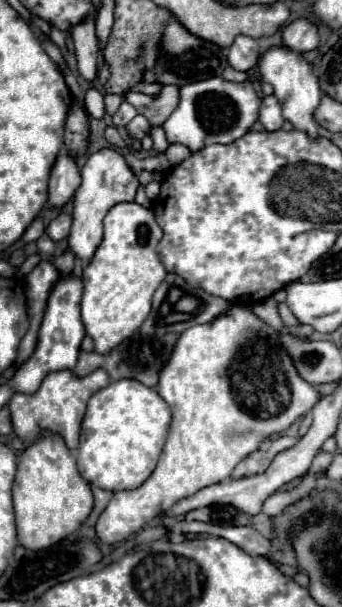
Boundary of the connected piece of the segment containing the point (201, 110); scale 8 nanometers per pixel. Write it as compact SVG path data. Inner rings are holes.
M211 77L205 81L195 81L179 89L179 105L171 117L161 125L167 133L169 143L181 143L197 153L205 145L231 143L251 131L253 123L259 119L261 99L257 97L251 81L231 83L223 77Z

